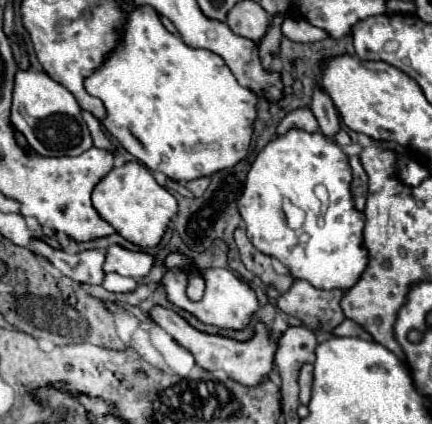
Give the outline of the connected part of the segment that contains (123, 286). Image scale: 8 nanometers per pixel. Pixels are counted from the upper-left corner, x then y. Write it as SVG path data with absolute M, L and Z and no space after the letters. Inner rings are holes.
M107 273L105 281L103 281L103 287L107 291L113 291L113 293L127 293L127 291L137 289L137 281L131 279L131 277L123 277L119 273Z

